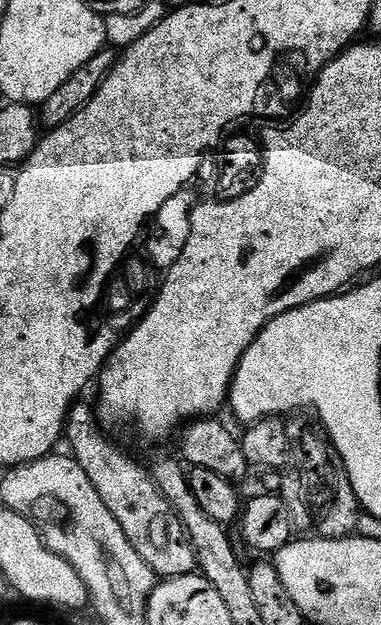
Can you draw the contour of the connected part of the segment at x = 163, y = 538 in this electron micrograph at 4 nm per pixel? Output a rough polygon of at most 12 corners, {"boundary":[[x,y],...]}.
{"boundary":[[83,404],[66,427],[86,472],[157,579],[197,569],[178,516]]}

